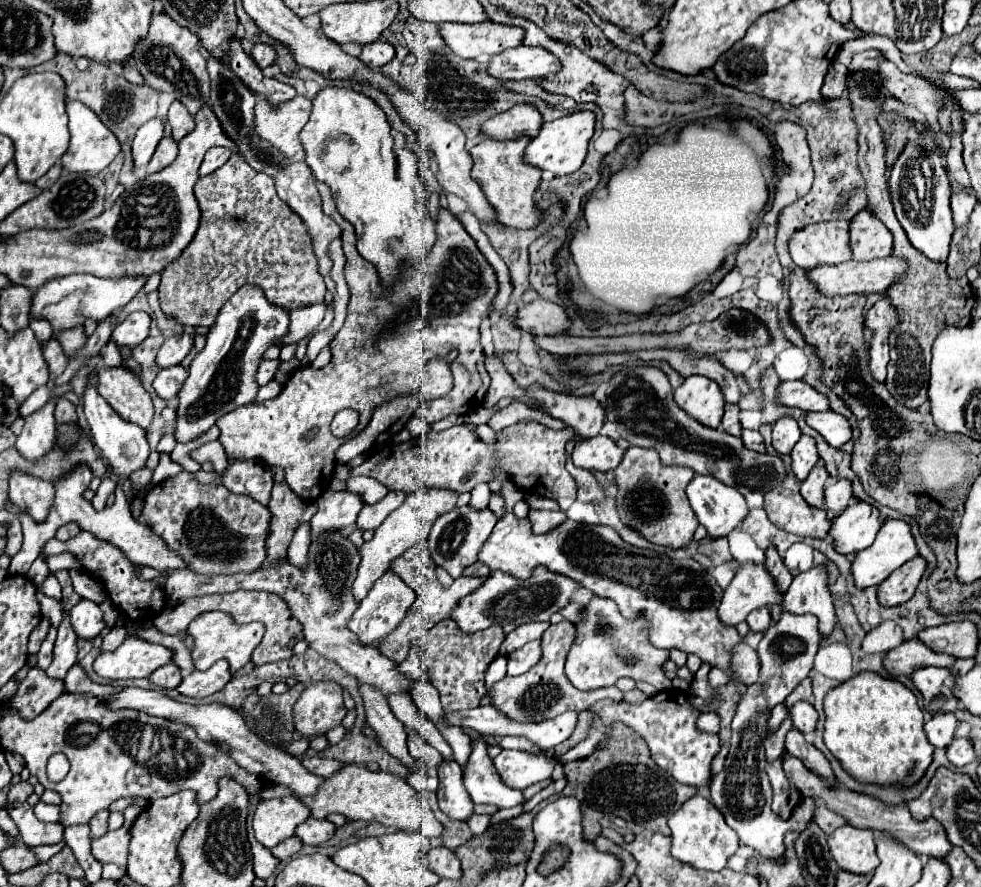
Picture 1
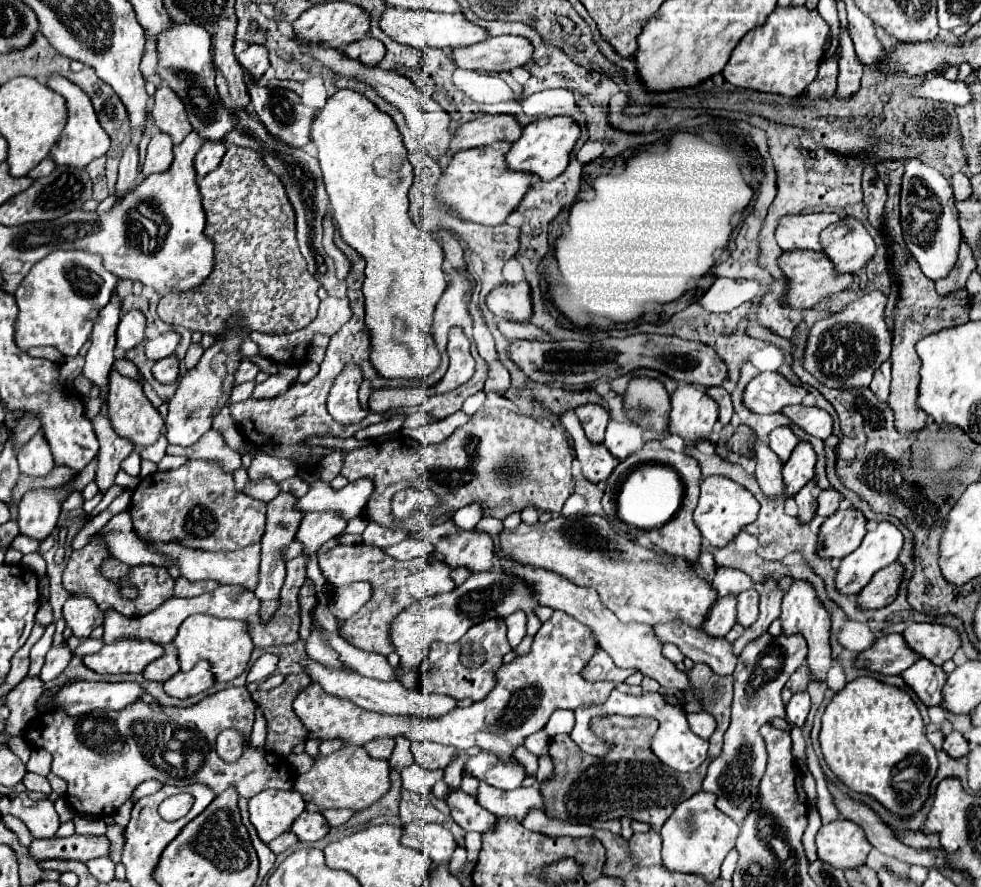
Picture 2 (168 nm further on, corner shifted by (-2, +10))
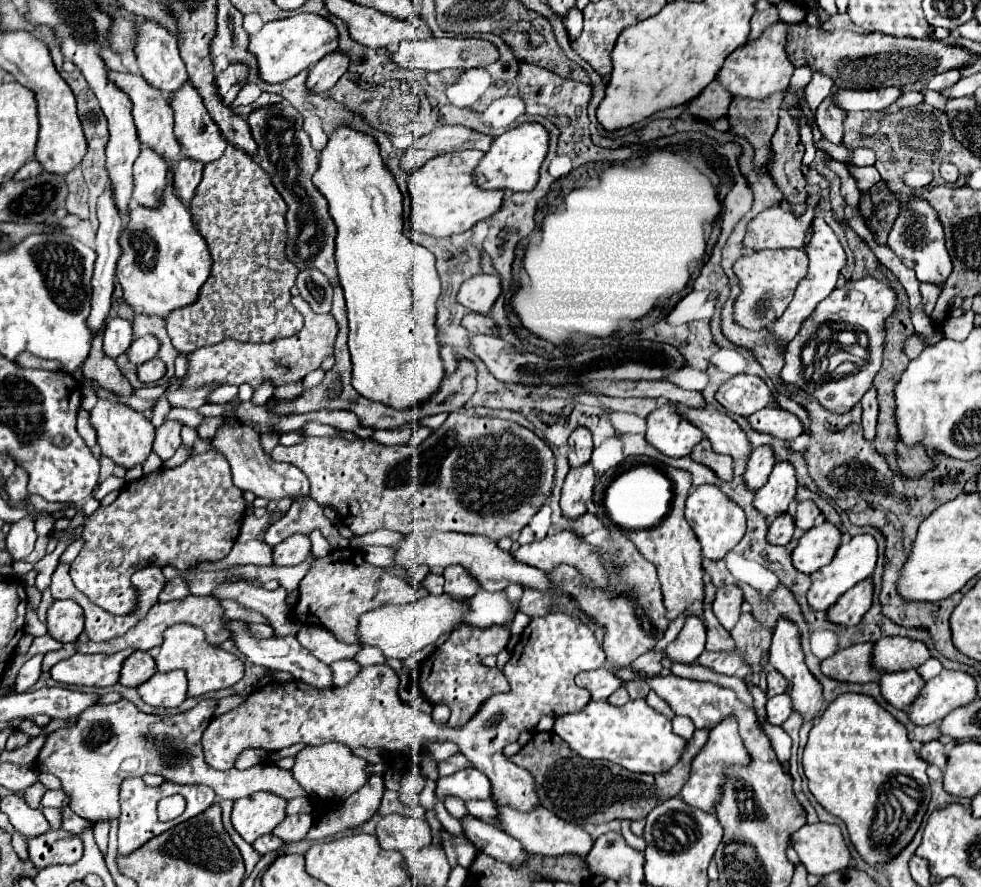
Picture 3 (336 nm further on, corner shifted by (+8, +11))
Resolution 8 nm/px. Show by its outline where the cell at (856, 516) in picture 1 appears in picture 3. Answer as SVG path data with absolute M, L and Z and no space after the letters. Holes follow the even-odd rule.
M822 522L810 528L798 540L798 546L792 552L792 564L796 566L796 570L804 574L812 574L820 570L834 558L840 546L840 538L842 532L832 522Z

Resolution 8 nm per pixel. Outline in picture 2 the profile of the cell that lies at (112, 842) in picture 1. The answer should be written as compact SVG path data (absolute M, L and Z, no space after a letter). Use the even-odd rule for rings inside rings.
M70 835L70 837L50 837L50 839L34 839L30 845L30 855L36 861L44 859L72 859L72 861L90 861L96 857L108 855L108 839L92 837L92 835Z

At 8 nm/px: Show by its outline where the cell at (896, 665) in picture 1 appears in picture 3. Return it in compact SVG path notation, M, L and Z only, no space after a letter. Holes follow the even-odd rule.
M872 642L854 644L850 648L838 650L832 658L822 660L822 672L834 680L846 682L872 682L882 676L882 672L872 664Z

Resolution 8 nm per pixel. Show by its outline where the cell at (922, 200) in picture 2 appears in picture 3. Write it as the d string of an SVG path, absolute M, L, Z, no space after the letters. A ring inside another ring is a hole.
M910 194L908 202L900 206L898 216L892 224L890 236L888 236L888 246L892 252L910 268L916 272L916 278L920 282L934 282L942 286L952 272L952 260L948 256L948 250L944 246L944 228L938 220L938 212L930 206L926 198Z

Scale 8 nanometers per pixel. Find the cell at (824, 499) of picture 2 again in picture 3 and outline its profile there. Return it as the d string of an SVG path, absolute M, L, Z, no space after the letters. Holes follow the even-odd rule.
M804 500L804 502L798 504L798 510L796 510L794 520L796 520L796 526L798 526L798 528L810 530L810 528L814 526L814 522L816 522L818 516L820 516L818 506L816 506L812 500Z

